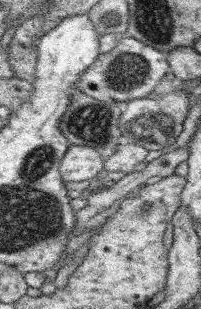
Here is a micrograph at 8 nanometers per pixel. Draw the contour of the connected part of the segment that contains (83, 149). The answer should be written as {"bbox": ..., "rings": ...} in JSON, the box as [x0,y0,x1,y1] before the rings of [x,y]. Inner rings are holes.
{"bbox":[60,145,104,181],"rings":[[[73,145],[66,152],[60,171],[65,181],[89,181],[104,171],[103,155],[95,147]]]}

